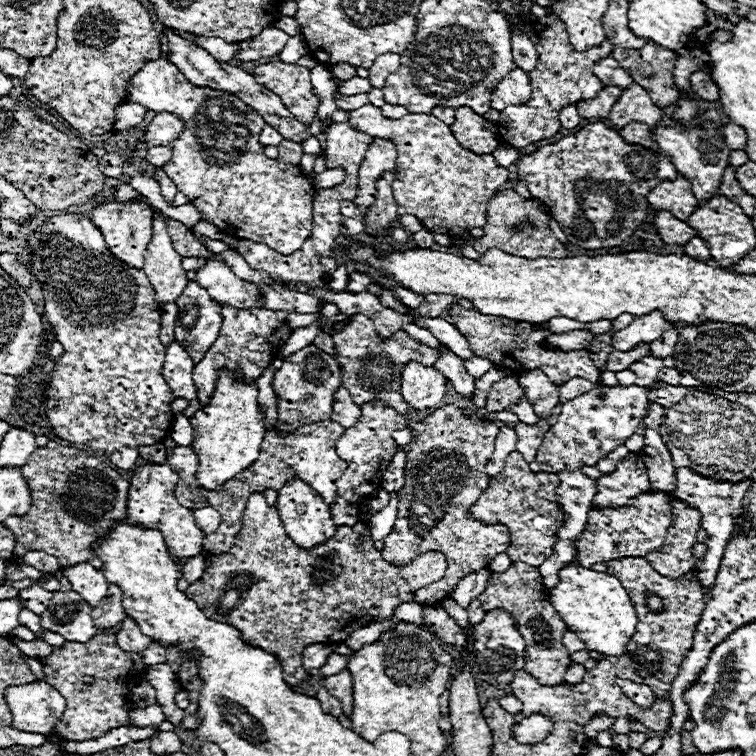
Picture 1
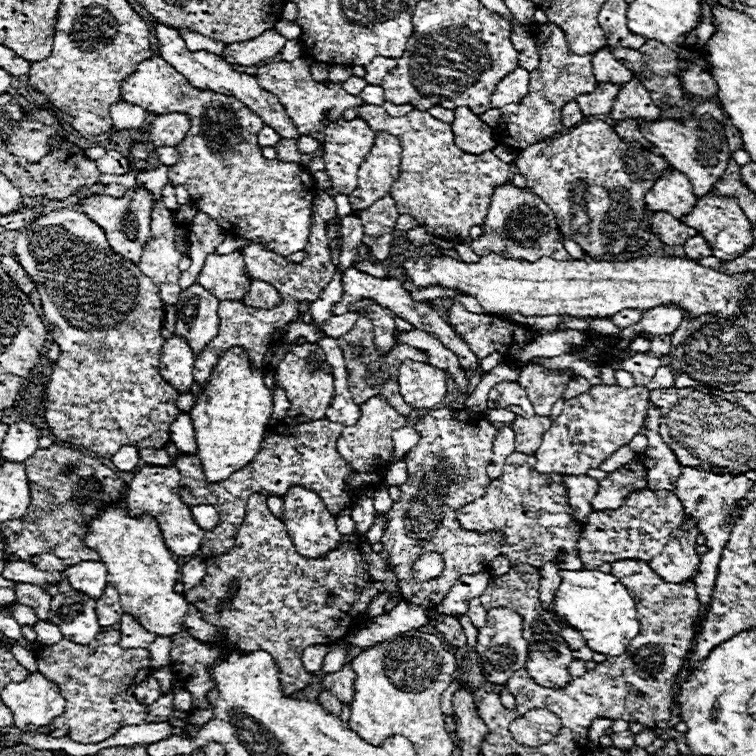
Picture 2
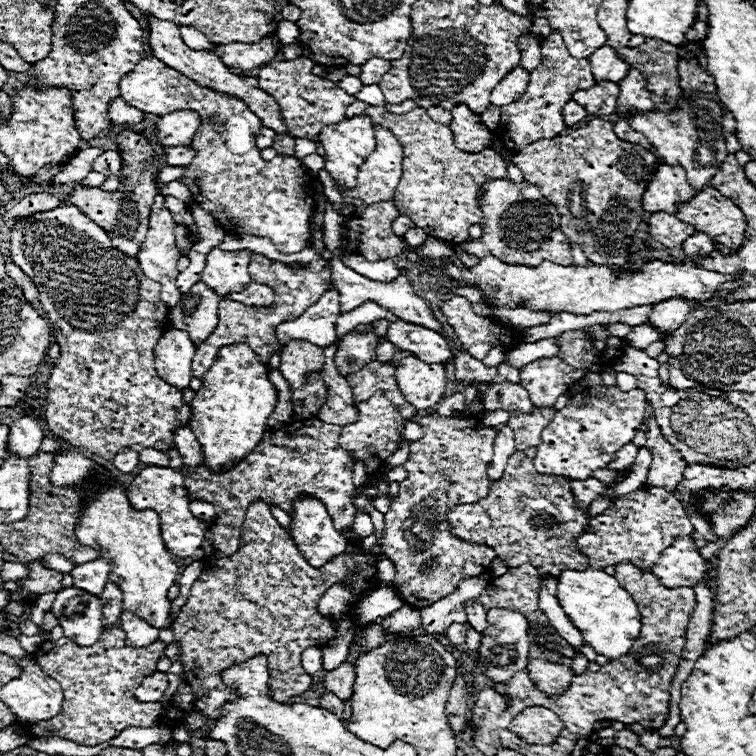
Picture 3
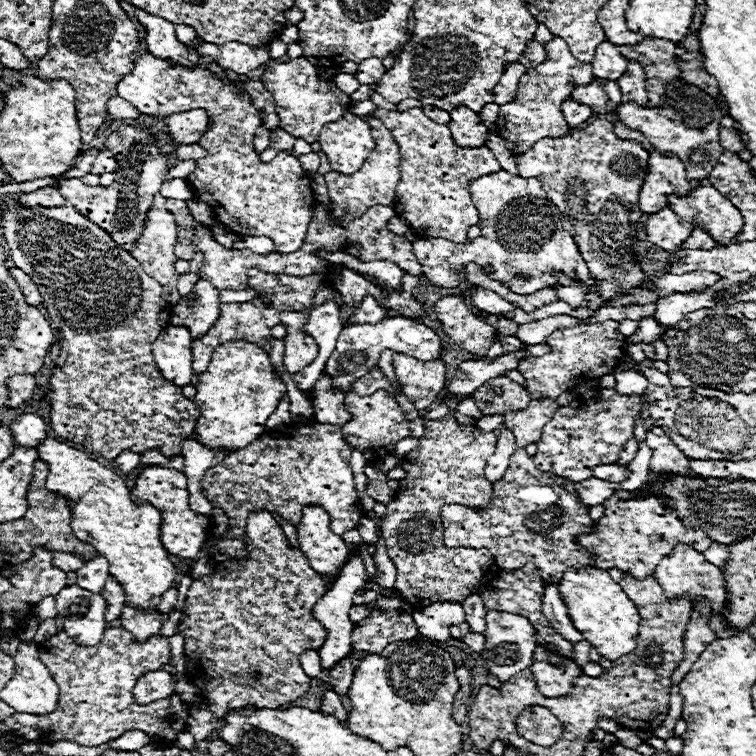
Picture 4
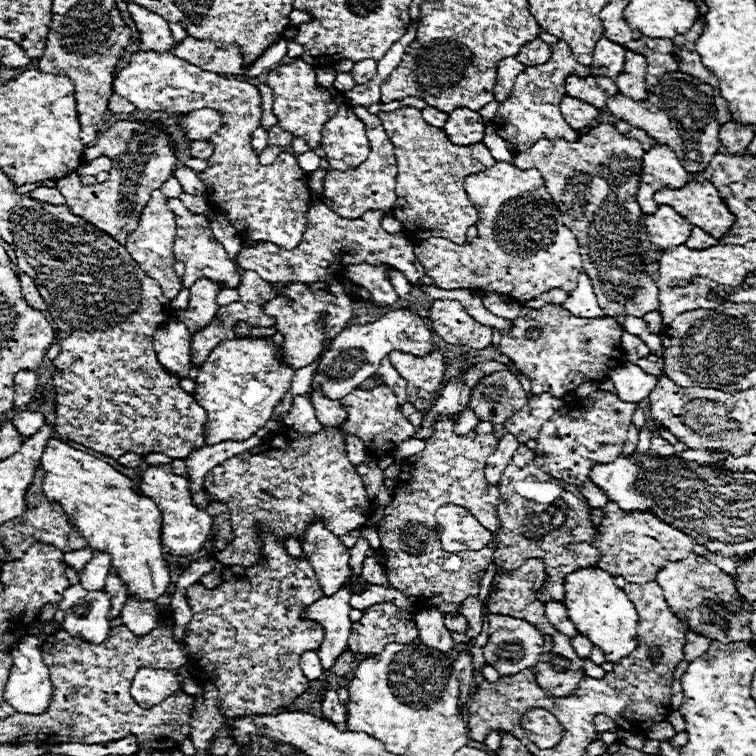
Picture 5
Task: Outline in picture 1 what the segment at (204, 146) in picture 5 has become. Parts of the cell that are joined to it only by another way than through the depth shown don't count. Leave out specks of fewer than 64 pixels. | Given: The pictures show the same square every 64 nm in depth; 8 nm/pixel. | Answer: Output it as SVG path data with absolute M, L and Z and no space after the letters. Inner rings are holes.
M152 146L148 148L148 154L146 154L146 160L154 166L162 166L164 162L168 162L168 158L172 158L172 150L168 146Z

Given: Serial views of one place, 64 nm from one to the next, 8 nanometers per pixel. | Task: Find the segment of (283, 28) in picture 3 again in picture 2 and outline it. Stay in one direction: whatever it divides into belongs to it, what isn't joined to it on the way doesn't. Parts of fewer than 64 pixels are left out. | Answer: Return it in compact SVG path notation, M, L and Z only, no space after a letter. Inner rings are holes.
M278 20L274 30L278 34L282 34L286 40L296 40L300 36L300 26L296 22L288 22L288 20Z

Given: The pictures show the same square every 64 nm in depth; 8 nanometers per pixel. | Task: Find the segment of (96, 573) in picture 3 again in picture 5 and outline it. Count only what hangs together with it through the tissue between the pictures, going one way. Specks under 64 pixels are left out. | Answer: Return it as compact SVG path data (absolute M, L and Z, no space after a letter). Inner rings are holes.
M94 552L92 560L80 572L80 584L84 584L84 588L88 590L104 590L110 564L112 564L112 558L106 552Z

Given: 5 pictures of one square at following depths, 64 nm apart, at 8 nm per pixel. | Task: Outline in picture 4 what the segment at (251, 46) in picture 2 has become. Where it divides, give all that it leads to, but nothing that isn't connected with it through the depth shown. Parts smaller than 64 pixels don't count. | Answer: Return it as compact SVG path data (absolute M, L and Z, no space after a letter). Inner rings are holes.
M202 42L198 46L188 46L200 54L200 64L220 64L236 74L248 74L250 70L268 62L268 44L264 48L248 48L240 42L226 42L226 44L210 44Z

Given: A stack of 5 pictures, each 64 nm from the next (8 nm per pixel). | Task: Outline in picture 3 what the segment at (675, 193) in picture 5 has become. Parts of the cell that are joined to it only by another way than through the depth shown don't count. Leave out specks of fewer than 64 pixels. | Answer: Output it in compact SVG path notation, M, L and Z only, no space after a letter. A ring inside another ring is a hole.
M708 186L702 192L696 192L696 196L690 202L684 202L684 204L678 206L676 216L680 216L680 220L688 220L688 224L692 224L696 230L706 232L708 236L712 236L712 242L724 254L736 250L744 242L746 218L742 214L742 210L730 198L722 196L716 188Z

